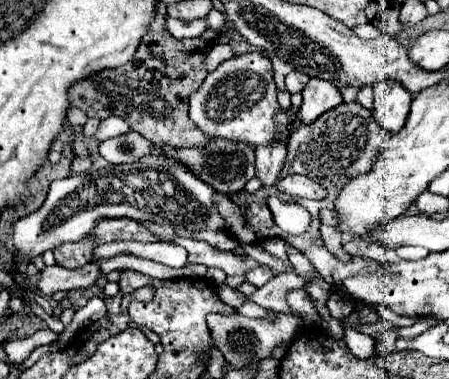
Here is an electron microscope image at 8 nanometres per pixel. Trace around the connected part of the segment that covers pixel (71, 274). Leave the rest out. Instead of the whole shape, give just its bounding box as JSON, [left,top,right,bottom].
[35,262,101,296]

